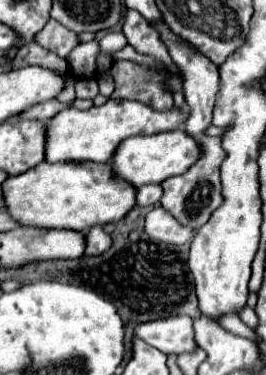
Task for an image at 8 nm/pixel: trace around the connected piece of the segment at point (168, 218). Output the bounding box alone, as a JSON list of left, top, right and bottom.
[145,207,195,245]

